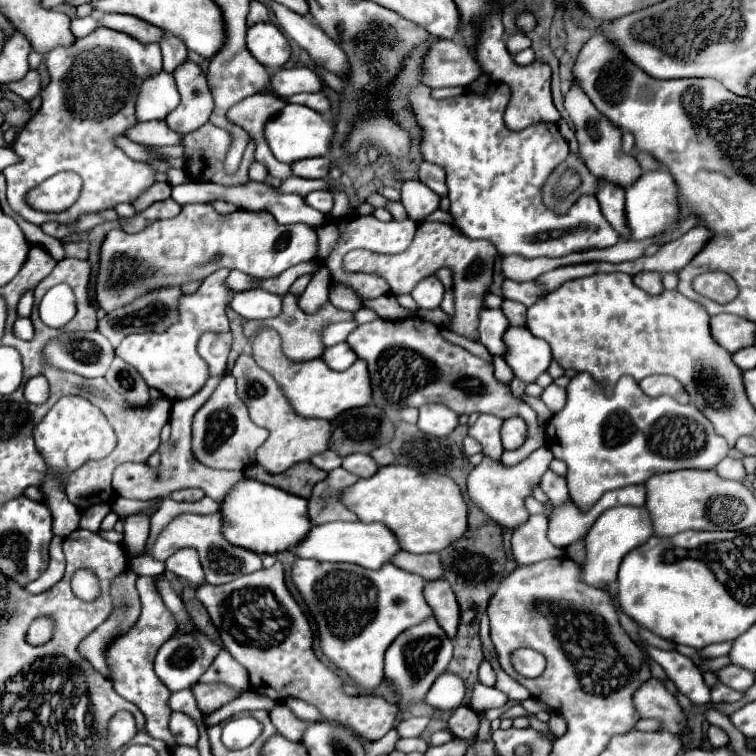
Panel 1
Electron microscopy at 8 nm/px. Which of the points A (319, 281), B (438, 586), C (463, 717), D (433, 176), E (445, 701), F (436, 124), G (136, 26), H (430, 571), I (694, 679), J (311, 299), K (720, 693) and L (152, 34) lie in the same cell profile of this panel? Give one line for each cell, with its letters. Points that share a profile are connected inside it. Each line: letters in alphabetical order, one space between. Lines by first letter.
A J
B
C
D
E
F
G L
H
I
K

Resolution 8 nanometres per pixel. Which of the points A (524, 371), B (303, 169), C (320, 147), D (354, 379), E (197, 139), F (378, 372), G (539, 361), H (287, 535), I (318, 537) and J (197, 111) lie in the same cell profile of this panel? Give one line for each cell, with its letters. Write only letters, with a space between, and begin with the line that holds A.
A G
B
C
D
E
F
H
I
J

